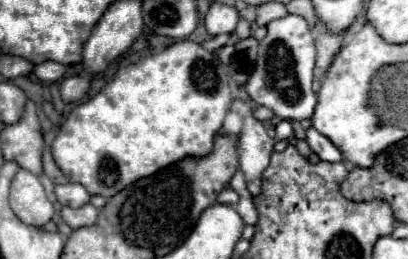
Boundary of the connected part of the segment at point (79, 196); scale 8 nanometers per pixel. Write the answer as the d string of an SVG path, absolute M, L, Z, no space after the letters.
M78 183L56 185L54 193L56 193L56 197L58 197L58 201L60 201L62 205L68 205L68 207L74 207L74 209L76 209L76 207L82 207L82 205L86 205L86 203L90 201L88 191L86 191L82 185L78 185Z

